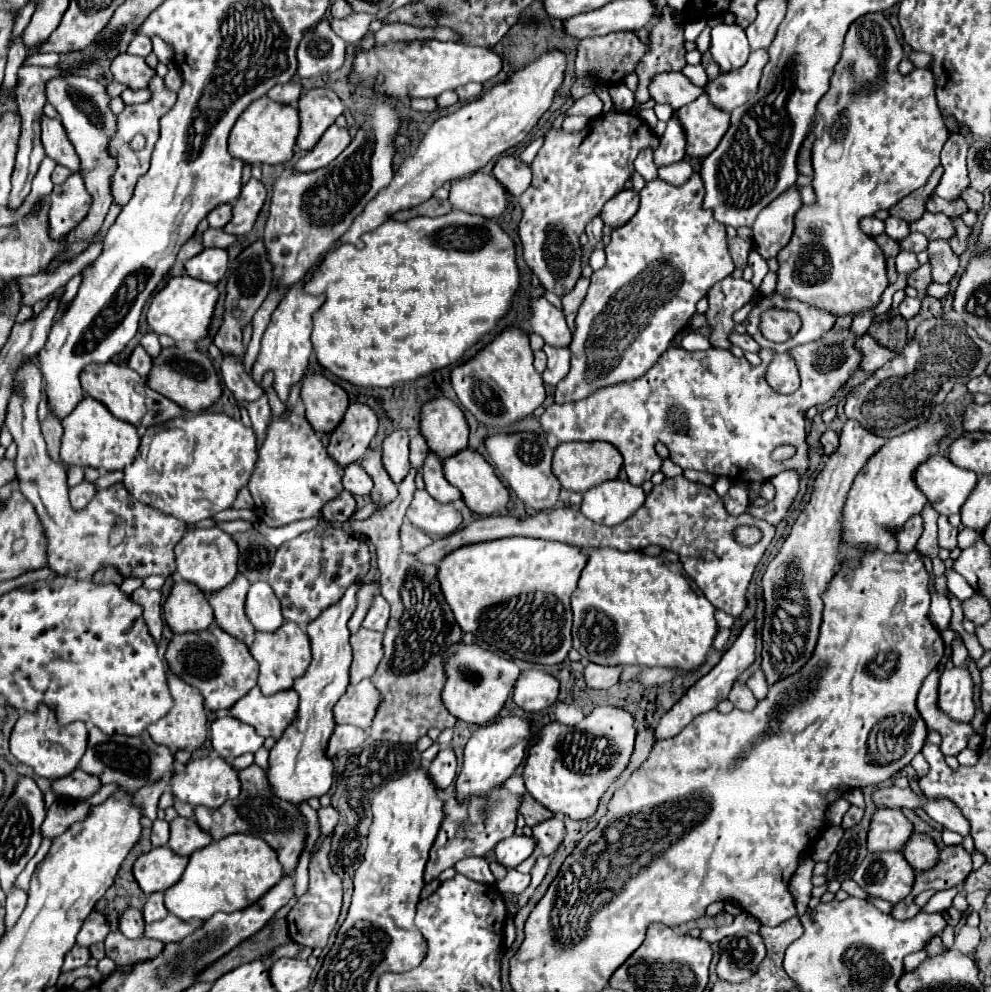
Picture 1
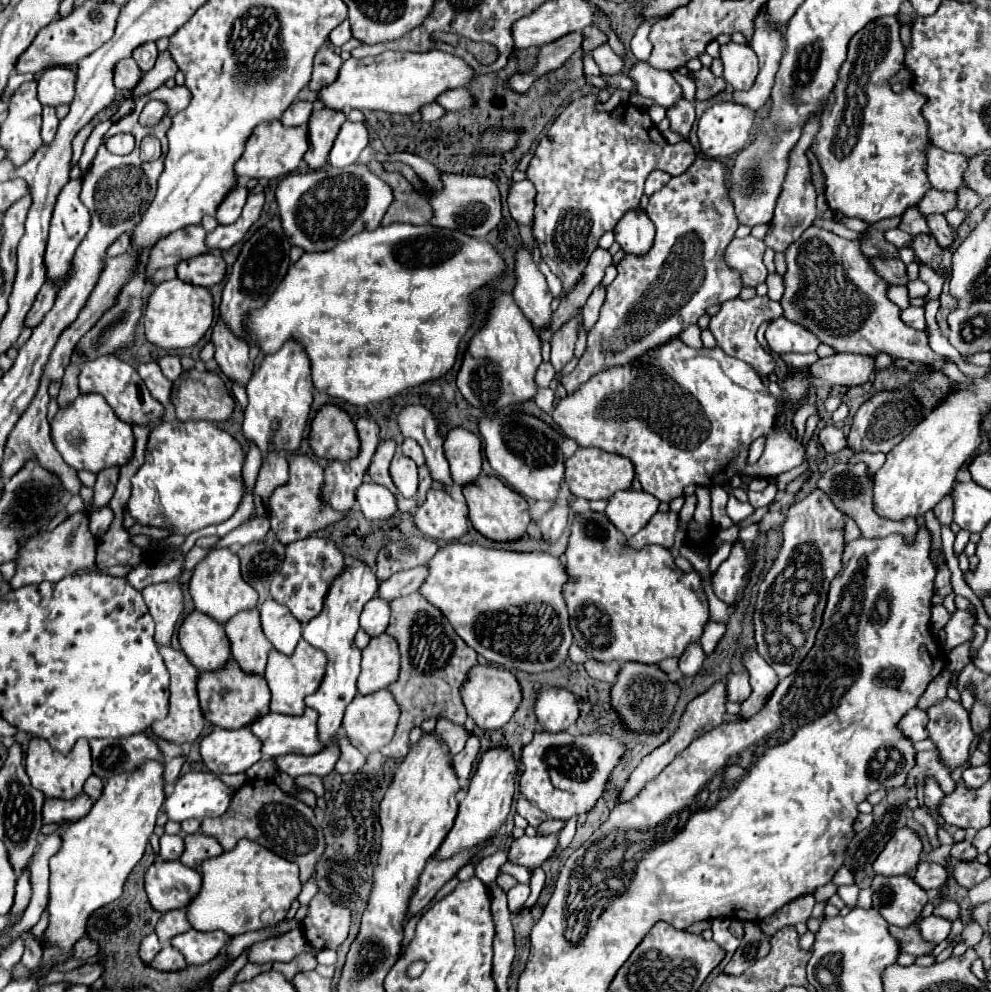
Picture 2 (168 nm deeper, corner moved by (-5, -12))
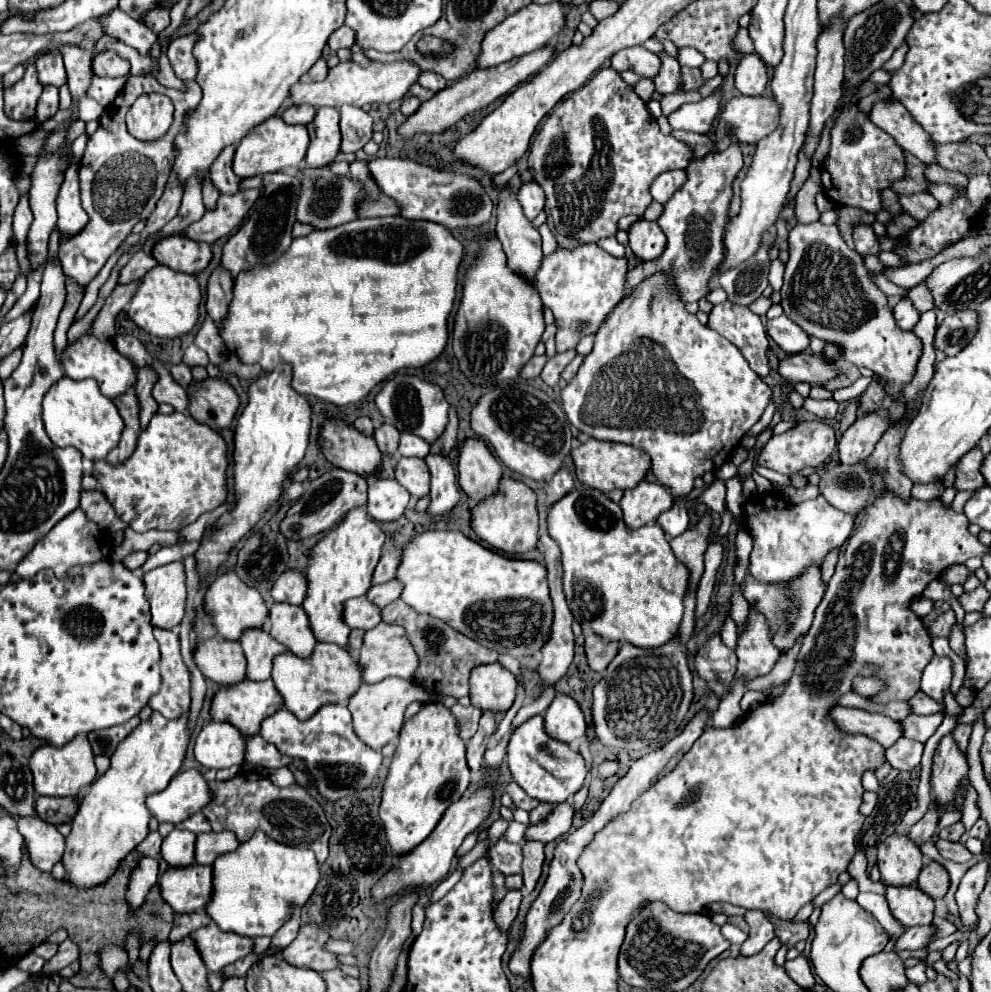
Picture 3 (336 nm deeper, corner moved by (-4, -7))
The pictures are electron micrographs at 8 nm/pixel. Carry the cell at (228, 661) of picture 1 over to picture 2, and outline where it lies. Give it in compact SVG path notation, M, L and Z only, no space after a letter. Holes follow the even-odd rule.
M232 660L218 672L204 672L198 680L198 696L202 714L208 722L220 728L236 730L250 726L260 714L270 712L270 690L262 676L258 674L246 674L240 670L240 666Z

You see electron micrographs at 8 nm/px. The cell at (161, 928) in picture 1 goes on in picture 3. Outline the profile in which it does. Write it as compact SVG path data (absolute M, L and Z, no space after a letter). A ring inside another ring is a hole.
M209 923L203 929L193 931L189 939L195 943L209 971L221 971L229 963L247 955L253 945L249 937L243 937L231 931L221 931L215 923Z

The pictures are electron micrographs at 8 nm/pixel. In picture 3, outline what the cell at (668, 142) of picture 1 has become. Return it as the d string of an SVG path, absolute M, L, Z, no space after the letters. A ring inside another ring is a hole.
M667 53L661 55L663 67L659 77L655 77L655 91L659 95L671 95L677 91L683 91L683 77L681 77L681 65L677 59L669 57Z

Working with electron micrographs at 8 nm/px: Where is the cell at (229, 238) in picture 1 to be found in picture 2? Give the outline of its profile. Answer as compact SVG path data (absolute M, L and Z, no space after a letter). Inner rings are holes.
M186 226L184 230L176 230L168 234L168 238L160 238L156 246L148 252L146 272L154 272L158 268L176 266L184 258L192 258L196 254L210 252L204 244L206 230L202 226Z

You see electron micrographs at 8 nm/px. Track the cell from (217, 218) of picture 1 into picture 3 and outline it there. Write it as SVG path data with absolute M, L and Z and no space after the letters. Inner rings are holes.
M227 147L211 165L209 169L209 177L213 181L213 185L219 189L221 195L235 195L241 191L241 183L243 179L237 177L231 169L231 161L233 161L233 151L235 147Z

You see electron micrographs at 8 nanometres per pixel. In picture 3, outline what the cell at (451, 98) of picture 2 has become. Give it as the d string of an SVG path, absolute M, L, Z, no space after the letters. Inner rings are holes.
M423 71L421 77L419 77L419 85L427 87L427 89L431 89L431 91L435 91L435 93L439 93L439 91L443 91L443 89L447 87L447 81L445 81L443 77L439 77L437 73Z

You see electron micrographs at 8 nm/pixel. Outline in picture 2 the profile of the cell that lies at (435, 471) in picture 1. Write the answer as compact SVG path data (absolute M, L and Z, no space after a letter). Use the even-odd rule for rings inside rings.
M408 404L398 414L398 426L402 436L416 440L424 450L432 478L450 486L452 478L444 454L444 438L438 432L438 420L434 414L422 404Z

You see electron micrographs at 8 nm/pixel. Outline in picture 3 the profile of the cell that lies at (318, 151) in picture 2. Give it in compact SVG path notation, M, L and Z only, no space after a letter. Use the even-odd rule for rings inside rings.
M319 107L309 129L309 149L305 155L307 167L325 167L333 163L339 153L339 111L333 107Z

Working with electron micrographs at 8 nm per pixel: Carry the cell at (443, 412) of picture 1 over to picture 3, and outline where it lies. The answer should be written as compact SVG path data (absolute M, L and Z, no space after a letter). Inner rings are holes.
M467 437L459 443L459 485L473 501L481 501L497 493L501 465L479 437Z

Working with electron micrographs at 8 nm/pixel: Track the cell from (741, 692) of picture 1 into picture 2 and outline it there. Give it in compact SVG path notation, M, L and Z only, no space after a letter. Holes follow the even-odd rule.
M732 674L726 682L726 696L730 702L744 702L750 696L748 674Z

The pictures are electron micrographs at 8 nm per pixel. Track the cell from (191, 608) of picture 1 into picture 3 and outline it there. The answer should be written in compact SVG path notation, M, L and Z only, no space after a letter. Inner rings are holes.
M201 639L195 647L195 665L219 685L235 685L245 679L245 655L239 641Z

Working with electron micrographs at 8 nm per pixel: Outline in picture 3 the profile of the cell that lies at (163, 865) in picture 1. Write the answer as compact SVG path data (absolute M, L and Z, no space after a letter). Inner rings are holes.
M185 865L167 867L159 879L161 897L171 905L175 913L191 913L203 909L211 899L211 867L209 865Z

